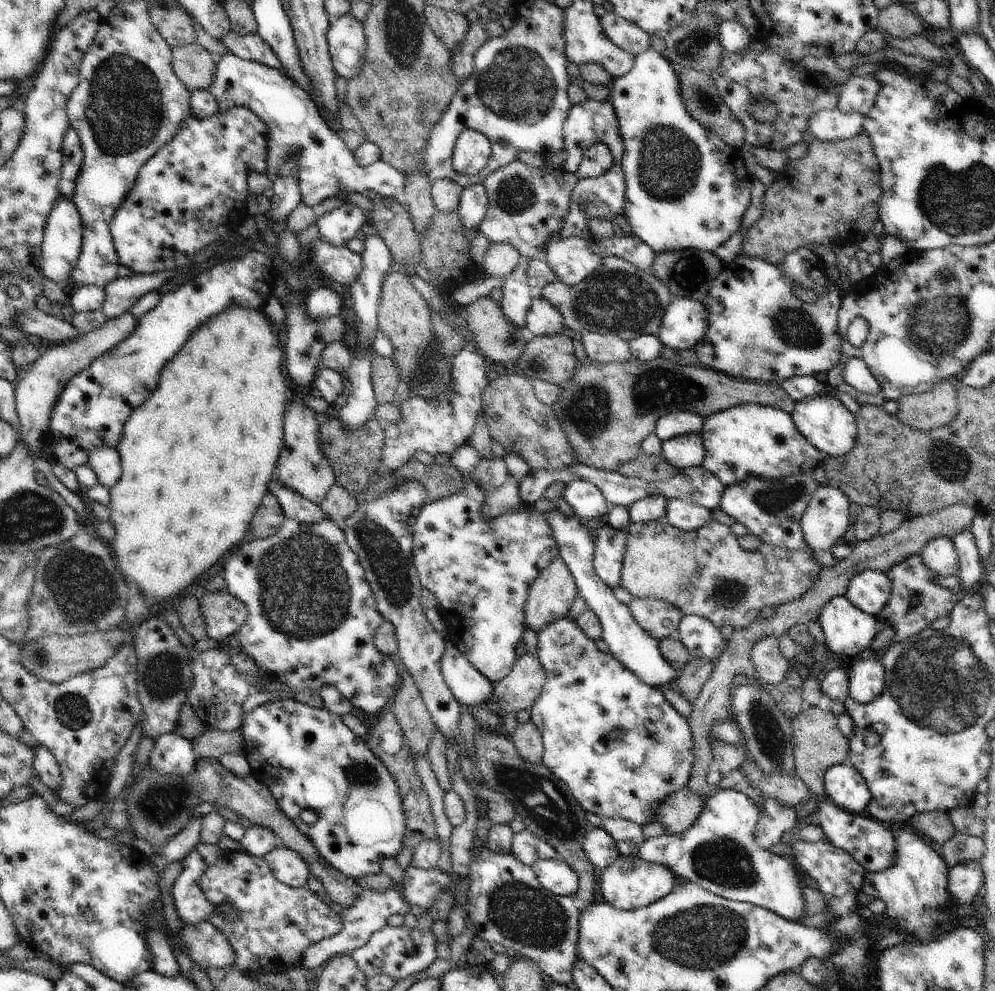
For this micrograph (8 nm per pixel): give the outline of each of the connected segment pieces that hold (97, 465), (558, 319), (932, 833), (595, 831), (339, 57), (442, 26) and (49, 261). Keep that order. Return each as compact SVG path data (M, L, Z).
M102 446L94 448L88 456L88 467L96 474L98 484L105 486L108 490L116 486L121 477L122 465L117 448Z
M534 294L527 314L527 332L531 336L548 336L562 333L562 314L542 296Z
M934 811L914 815L908 821L908 824L918 831L919 835L928 836L932 842L944 846L952 836L957 832L952 822L950 822L949 813Z
M602 827L591 828L585 836L583 849L588 860L601 872L612 866L621 855L616 841Z
M351 12L344 14L330 21L327 39L336 74L344 80L358 76L366 52L363 23Z
M428 3L424 7L424 12L426 12L428 26L434 31L434 34L444 41L450 51L454 52L456 46L460 46L460 42L466 38L470 30L469 20L458 12L440 10Z
M58 196L58 200L56 200L52 212L48 214L44 226L40 268L46 278L50 278L52 282L56 282L65 290L68 289L67 285L70 284L70 272L74 270L80 256L82 237L83 224L74 201L72 201L72 198L66 198L66 196Z

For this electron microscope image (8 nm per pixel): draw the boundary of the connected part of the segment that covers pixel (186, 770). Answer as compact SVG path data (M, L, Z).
M174 731L160 736L149 756L152 770L168 776L188 776L199 758L192 742Z

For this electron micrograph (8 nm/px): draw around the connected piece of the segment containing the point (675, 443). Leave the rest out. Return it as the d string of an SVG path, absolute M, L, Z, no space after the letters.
M699 434L677 436L661 444L663 457L678 470L703 466L705 446Z

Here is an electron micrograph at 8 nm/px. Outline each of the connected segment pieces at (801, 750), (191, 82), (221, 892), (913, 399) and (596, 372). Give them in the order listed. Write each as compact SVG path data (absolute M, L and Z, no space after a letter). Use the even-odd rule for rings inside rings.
M805 706L798 716L792 719L791 727L796 775L811 790L814 800L820 800L824 794L825 772L835 764L847 761L850 750L849 740L840 732L835 713L824 711L816 706Z
M196 42L174 47L172 52L174 74L190 92L206 90L212 86L216 58L211 52Z
M241 849L225 850L208 870L204 870L198 884L204 898L215 907L232 902L232 906L238 908L238 920L226 922L222 916L212 913L207 921L228 938L236 954L233 968L243 974L287 973L301 966L308 946L334 936L343 925L341 915L307 885L292 888L276 880L264 857L250 856Z
M942 380L922 394L902 396L896 418L912 429L938 430L948 426L958 414L957 389L948 380Z
M658 357L650 362L631 358L626 362L602 364L590 360L578 363L572 378L562 386L558 402L551 406L561 429L567 434L568 442L574 448L582 465L604 471L616 471L620 464L632 462L641 452L641 444L655 432L656 423L662 415L684 412L700 414L707 419L714 413L750 403L780 408L788 414L794 410L794 401L779 385L759 381L737 379L729 374L701 366L688 366Z

